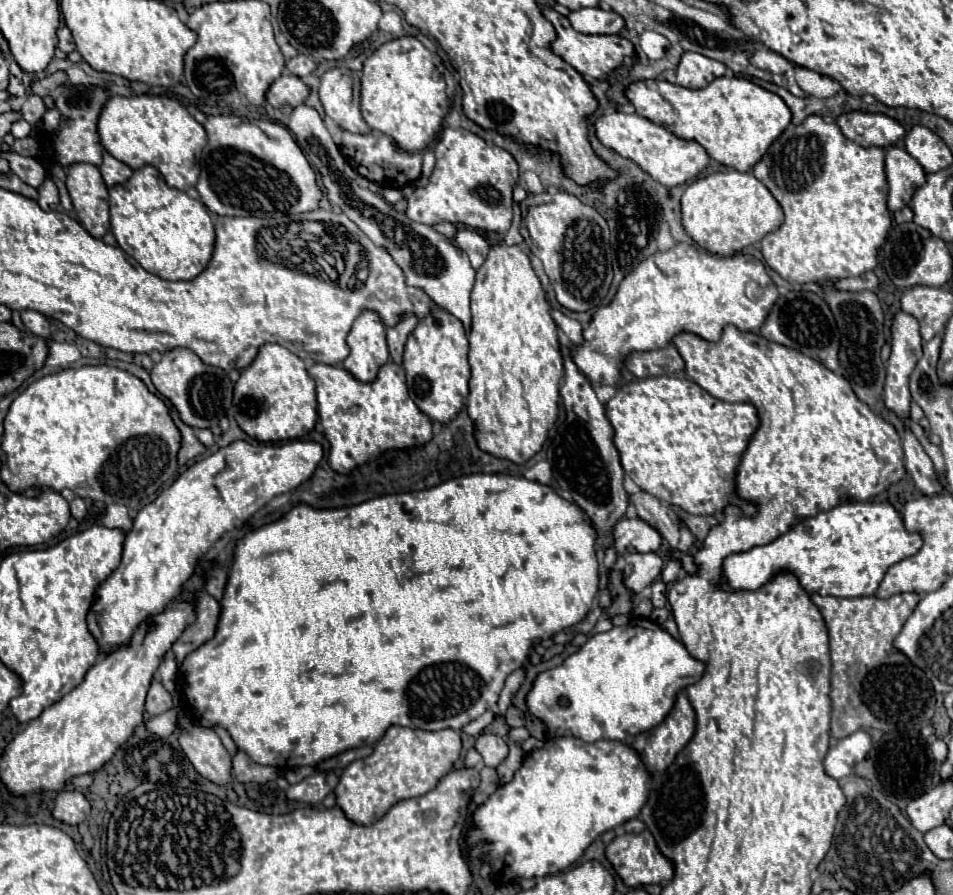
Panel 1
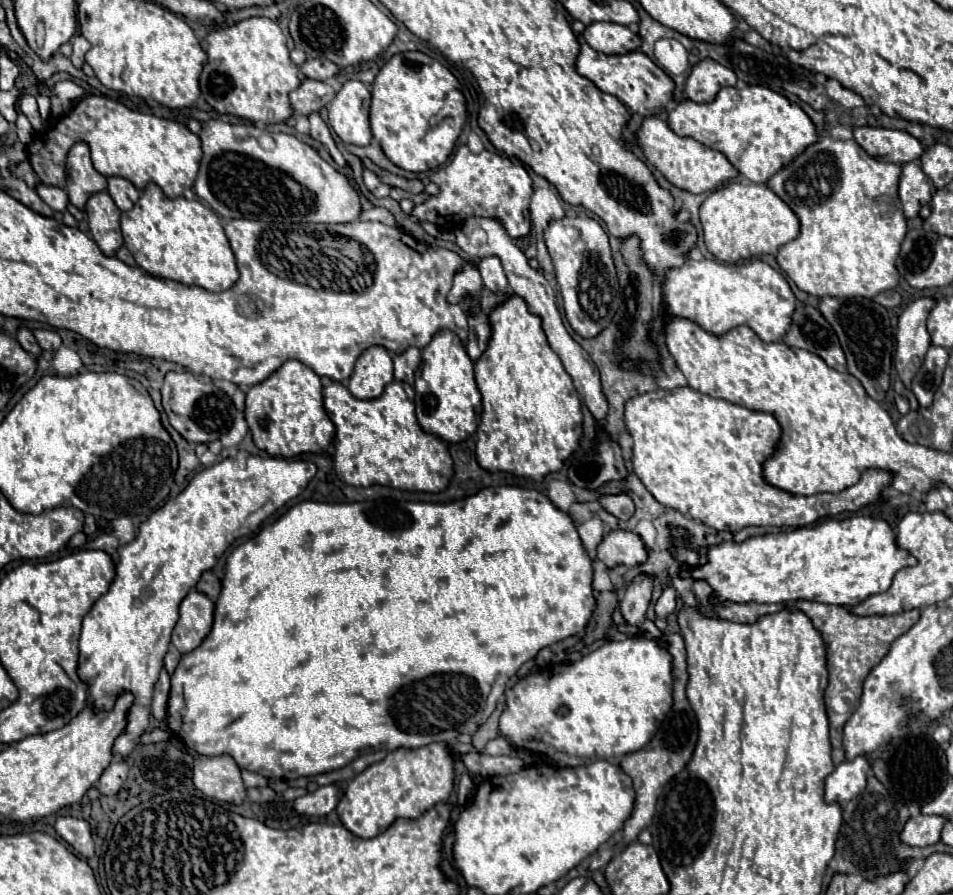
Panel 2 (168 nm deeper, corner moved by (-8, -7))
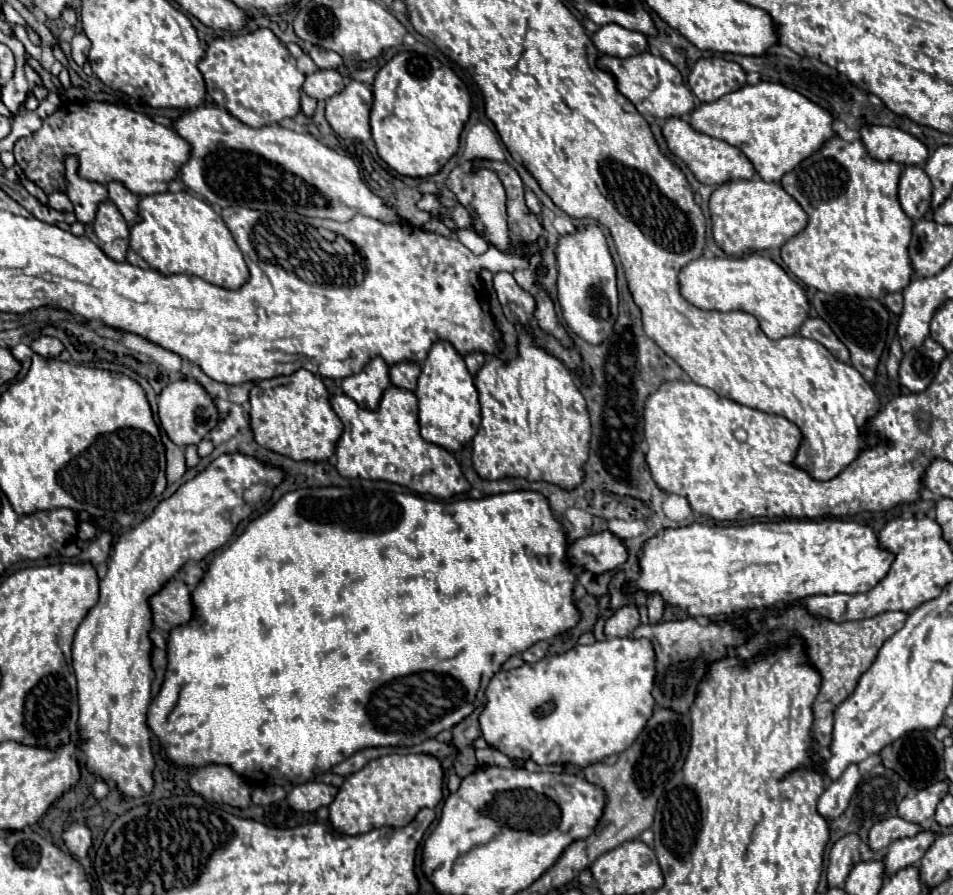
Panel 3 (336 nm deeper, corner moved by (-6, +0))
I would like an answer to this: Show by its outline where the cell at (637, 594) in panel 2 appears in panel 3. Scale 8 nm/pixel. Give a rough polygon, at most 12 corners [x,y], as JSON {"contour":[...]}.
{"contour":[[636,604],[618,608],[606,620],[606,636],[630,636],[640,624]]}

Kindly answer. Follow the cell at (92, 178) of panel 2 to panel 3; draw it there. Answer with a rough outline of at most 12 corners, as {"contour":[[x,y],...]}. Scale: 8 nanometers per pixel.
{"contour":[[66,156],[66,196],[88,224],[108,200],[104,184],[78,174],[78,156]]}

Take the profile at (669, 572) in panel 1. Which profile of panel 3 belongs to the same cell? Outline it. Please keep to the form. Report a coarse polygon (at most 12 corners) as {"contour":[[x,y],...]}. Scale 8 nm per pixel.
{"contour":[[658,592],[648,602],[650,622],[656,624],[664,614],[664,598]]}

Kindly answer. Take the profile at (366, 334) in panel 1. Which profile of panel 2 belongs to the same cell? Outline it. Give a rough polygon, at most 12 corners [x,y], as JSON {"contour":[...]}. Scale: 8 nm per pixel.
{"contour":[[384,347],[360,355],[348,389],[356,399],[382,395],[392,383]]}

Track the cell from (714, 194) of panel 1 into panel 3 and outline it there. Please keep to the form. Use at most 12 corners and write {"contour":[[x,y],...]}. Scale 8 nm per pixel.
{"contour":[[757,174],[716,188],[708,208],[728,256],[780,248],[808,220]]}

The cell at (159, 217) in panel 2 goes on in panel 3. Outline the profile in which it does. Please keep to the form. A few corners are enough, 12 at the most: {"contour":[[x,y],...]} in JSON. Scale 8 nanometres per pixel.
{"contour":[[190,192],[142,196],[130,248],[162,274],[234,290],[248,268]]}

